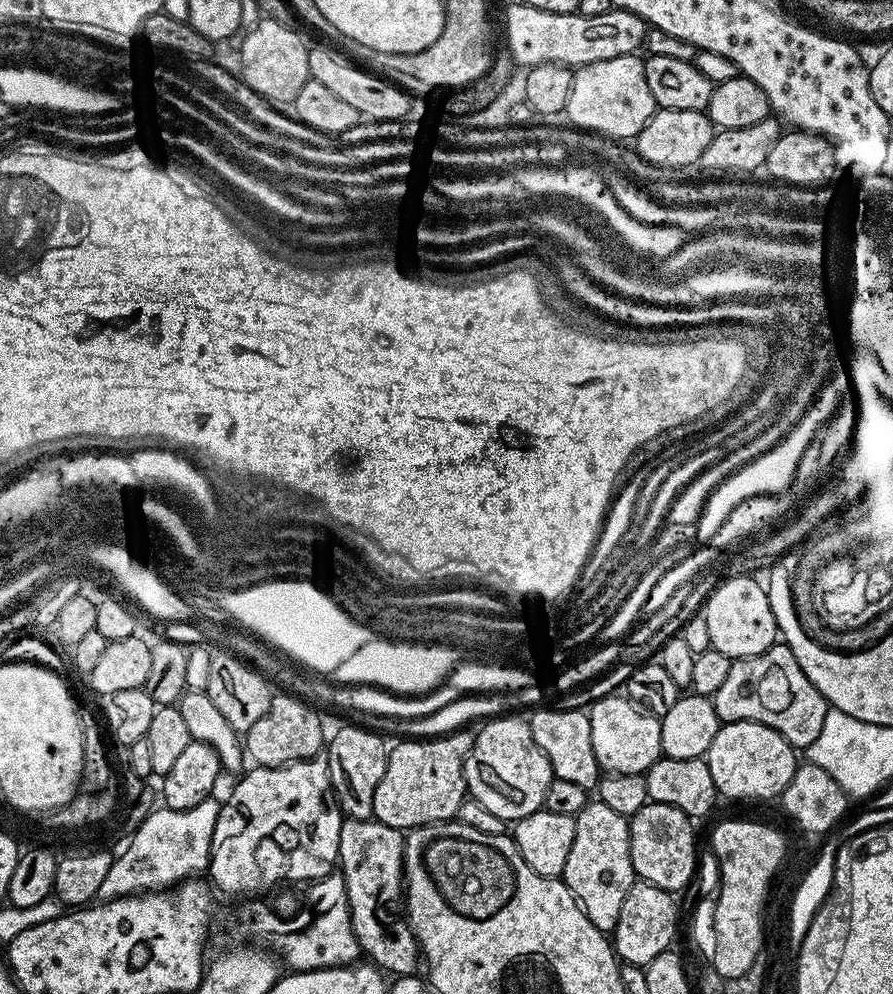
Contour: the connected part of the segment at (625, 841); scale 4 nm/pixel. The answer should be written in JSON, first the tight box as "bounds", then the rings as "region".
{"bounds":[562,798,638,934],"region":[[[596,798],[585,804],[575,818],[574,846],[570,846],[572,856],[566,858],[562,879],[575,894],[586,918],[590,918],[600,932],[610,934],[616,929],[626,894],[638,880],[630,858],[629,817],[610,810],[610,806]]]}

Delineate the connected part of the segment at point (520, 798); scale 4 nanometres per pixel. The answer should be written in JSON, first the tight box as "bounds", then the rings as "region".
{"bounds":[464,716,554,822],"region":[[[503,716],[489,719],[485,723],[488,725],[475,733],[472,748],[464,760],[464,787],[467,795],[486,806],[490,814],[515,822],[543,809],[546,790],[550,790],[554,777],[546,754],[534,742],[527,719]]]}

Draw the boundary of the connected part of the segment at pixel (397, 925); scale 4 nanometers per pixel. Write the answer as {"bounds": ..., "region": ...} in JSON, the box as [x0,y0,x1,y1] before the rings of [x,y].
{"bounds":[336,819,422,977],"region":[[[342,819],[336,859],[344,878],[350,910],[350,926],[361,953],[381,972],[393,977],[416,976],[422,964],[420,948],[407,919],[402,915],[404,898],[405,833],[378,819]]]}

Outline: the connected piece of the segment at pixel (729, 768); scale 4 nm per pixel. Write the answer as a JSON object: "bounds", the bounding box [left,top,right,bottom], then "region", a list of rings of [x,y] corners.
{"bounds":[706,722,798,800],"region":[[[758,722],[721,723],[718,734],[714,734],[714,742],[710,742],[706,759],[710,766],[710,774],[714,778],[714,786],[721,797],[729,796],[732,800],[768,800],[771,796],[779,797],[786,790],[790,778],[794,778],[798,767],[797,749],[789,744],[782,734],[772,728],[762,726]]]}

